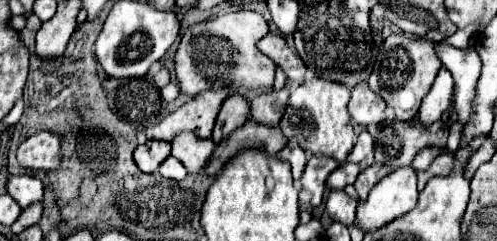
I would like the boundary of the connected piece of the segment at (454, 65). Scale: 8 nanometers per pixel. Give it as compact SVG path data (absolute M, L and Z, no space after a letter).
M447 43L437 45L437 53L441 63L451 71L455 79L453 103L461 123L467 123L473 117L473 101L475 101L475 85L481 75L481 57L477 49L471 45L467 49L455 49Z

